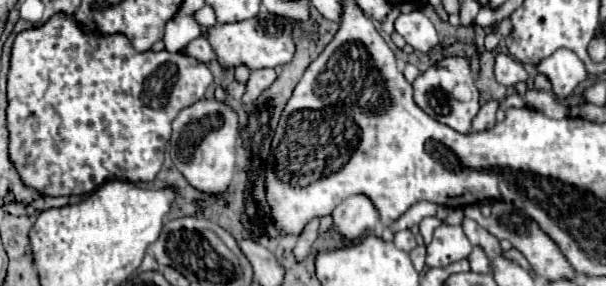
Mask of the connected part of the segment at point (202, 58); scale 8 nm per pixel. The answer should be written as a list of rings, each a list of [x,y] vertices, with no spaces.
[[[199,36],[199,38],[191,40],[191,42],[185,46],[185,50],[183,50],[183,52],[185,52],[187,56],[191,56],[191,58],[199,60],[199,62],[211,62],[211,60],[215,58],[213,48],[209,46],[209,42],[207,42],[203,36]]]

